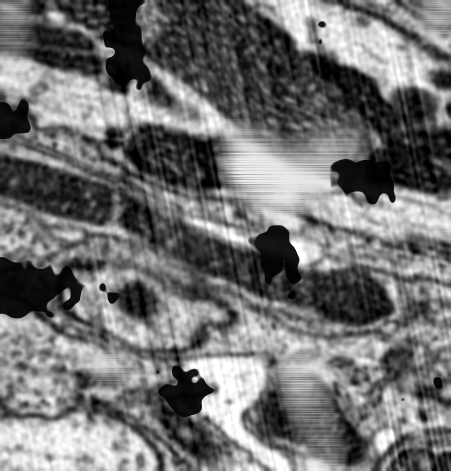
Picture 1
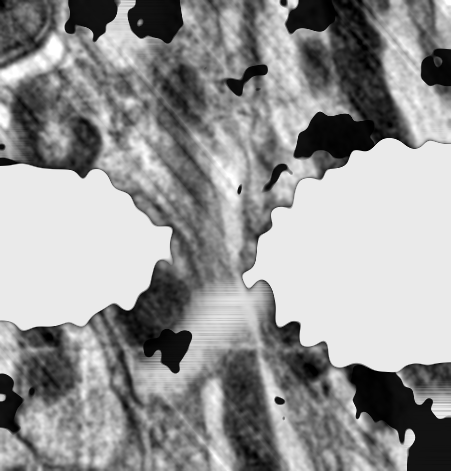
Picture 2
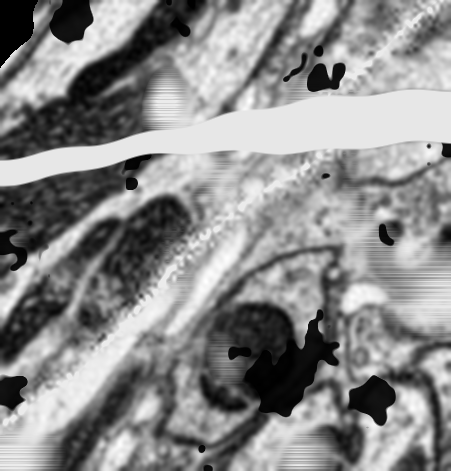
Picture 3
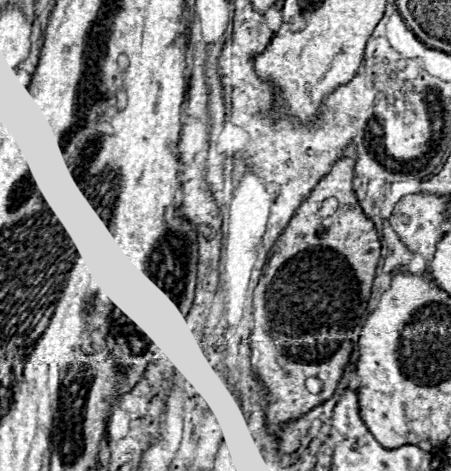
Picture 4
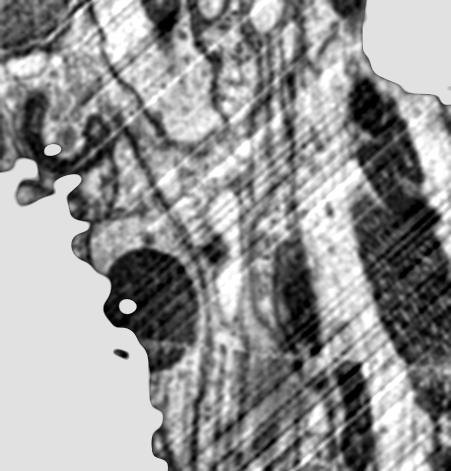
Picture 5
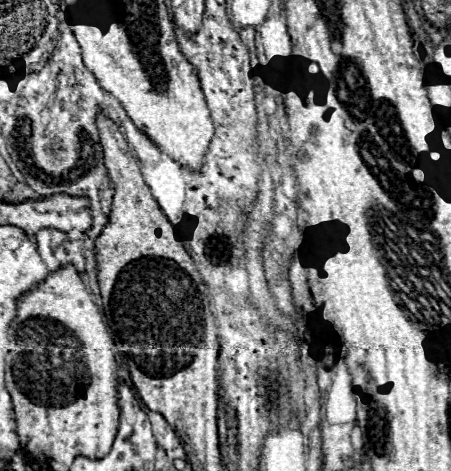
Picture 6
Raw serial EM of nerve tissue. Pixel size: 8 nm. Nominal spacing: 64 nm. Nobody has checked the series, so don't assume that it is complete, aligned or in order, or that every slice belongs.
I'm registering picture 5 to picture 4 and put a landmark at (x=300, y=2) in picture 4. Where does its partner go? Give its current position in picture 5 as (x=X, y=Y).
(x=171, y=3)

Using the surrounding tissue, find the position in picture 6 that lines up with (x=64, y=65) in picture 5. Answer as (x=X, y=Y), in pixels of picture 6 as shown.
(x=49, y=81)

